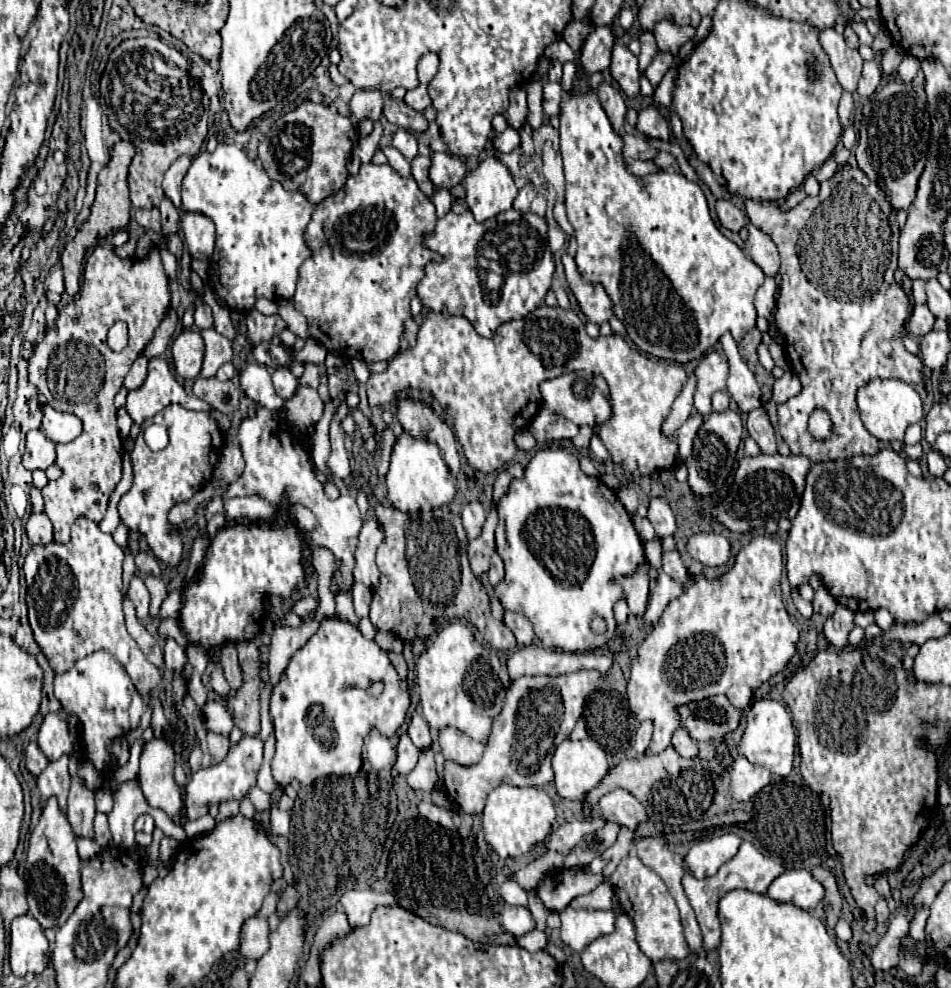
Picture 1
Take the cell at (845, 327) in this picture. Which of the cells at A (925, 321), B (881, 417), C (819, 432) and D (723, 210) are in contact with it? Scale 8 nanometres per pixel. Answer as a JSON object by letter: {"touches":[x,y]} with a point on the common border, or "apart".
{"A":{"touches":[908,316]},"B":{"touches":[857,403]},"C":{"touches":[831,422]},"D":{"touches":[747,215]}}

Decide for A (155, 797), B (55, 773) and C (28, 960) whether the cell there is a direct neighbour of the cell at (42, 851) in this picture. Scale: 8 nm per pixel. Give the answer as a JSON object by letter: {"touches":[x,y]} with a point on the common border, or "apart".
{"A":"apart","B":{"touches":[58,802]},"C":{"touches":[36,921]}}

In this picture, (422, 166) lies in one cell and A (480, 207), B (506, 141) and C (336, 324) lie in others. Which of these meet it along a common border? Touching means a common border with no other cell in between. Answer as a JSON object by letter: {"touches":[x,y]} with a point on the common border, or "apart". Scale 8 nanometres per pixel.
{"A":"apart","B":"apart","C":{"touches":[419,187]}}

